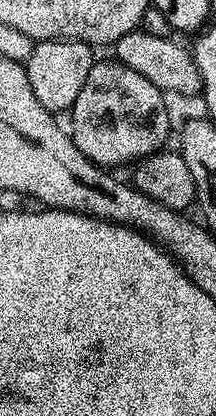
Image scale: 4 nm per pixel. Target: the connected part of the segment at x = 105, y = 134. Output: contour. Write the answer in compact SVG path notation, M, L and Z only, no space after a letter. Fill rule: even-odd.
M116 59L109 60L95 60L94 66L88 71L88 79L84 79L84 87L80 90L80 95L76 95L76 103L68 110L69 128L76 147L88 160L103 167L129 166L150 153L159 152L165 146L162 144L170 133L170 113L166 110L167 98L161 89L148 83L144 75L136 75L136 71L124 67Z

